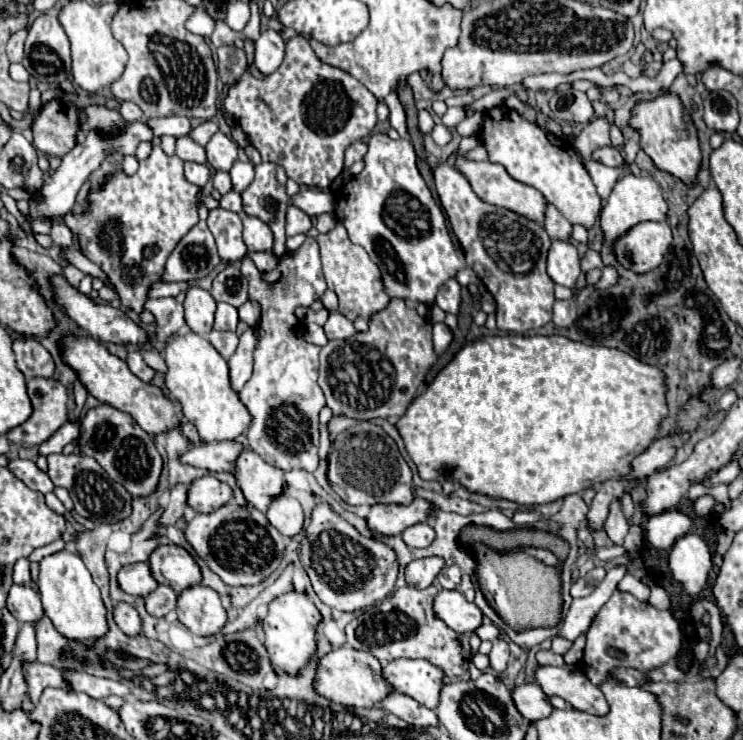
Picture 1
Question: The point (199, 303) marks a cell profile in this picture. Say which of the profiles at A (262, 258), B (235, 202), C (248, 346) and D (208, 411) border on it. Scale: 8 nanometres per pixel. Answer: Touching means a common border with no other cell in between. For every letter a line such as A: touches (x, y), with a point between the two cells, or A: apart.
A: apart
B: apart
C: apart
D: touches (195, 332)

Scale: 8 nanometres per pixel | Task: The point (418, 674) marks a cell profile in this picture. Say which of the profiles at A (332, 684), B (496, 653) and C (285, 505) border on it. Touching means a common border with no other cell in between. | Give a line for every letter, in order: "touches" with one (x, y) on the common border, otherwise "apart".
A: touches (384, 678)
B: apart
C: apart

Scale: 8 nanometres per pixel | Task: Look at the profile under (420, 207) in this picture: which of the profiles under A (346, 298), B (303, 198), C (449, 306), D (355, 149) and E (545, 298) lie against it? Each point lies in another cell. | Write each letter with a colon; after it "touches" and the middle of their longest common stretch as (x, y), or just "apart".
A: touches (368, 255)
B: touches (335, 202)
C: touches (440, 286)
D: touches (367, 150)
E: touches (464, 257)

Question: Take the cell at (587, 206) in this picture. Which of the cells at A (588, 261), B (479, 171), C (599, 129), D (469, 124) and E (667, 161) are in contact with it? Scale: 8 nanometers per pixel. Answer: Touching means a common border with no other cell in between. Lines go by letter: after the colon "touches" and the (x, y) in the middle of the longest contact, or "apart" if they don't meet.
A: apart
B: touches (517, 179)
C: touches (577, 153)
D: touches (481, 123)
E: apart

